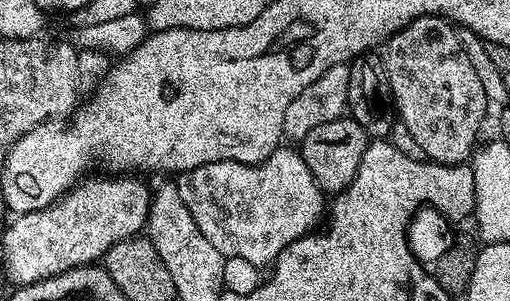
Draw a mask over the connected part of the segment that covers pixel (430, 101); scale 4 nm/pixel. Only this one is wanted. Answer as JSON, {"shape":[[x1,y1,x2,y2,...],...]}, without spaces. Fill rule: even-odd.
{"shape":[[419,16,384,41,382,59,399,123,404,124,410,134,414,134,418,146,426,150,432,163,465,163,477,147,476,135,484,124,484,115,487,114,488,108,490,109,490,102,486,98,486,90,482,90,478,73,474,66,470,66,470,58,466,58,466,50,462,50,462,42,458,42,456,28,443,16]]}

